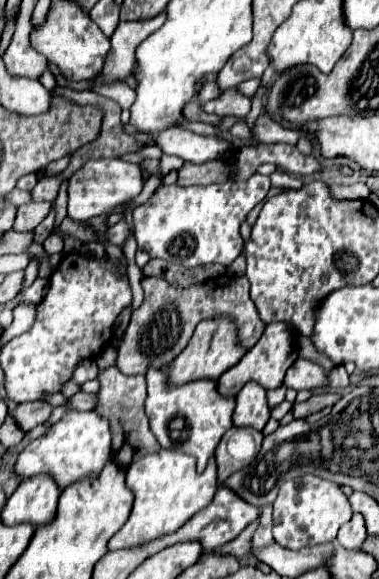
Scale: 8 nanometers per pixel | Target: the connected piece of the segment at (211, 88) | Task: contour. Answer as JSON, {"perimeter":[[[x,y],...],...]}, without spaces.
{"perimeter":[[[209,75],[209,79],[205,79],[203,89],[201,89],[199,95],[197,95],[197,101],[199,101],[199,103],[207,103],[207,101],[215,99],[219,93],[221,93],[221,91],[219,91],[219,87],[217,87],[217,83],[215,83],[215,75]]]}

